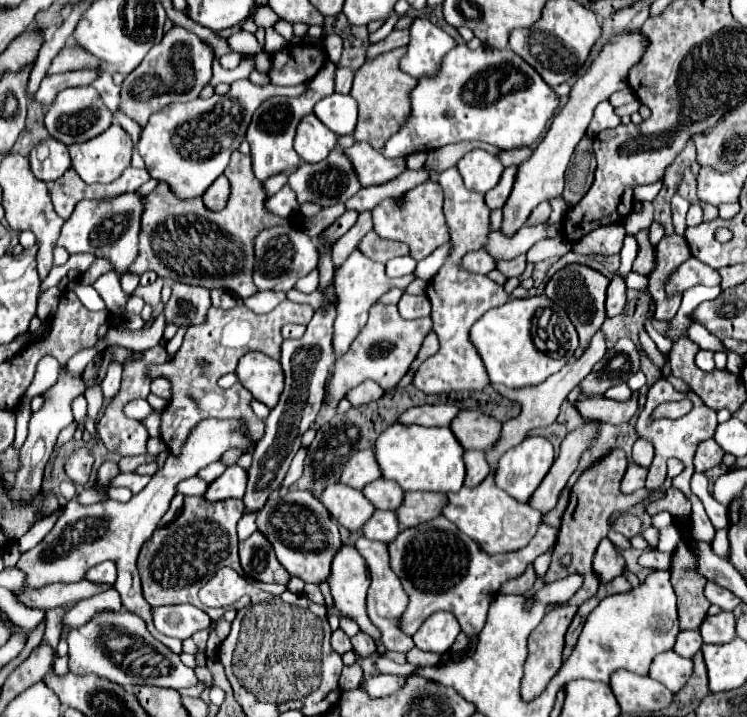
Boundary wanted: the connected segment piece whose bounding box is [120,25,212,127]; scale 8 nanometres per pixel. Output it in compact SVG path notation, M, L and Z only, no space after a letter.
M174 25L164 39L148 51L142 63L124 77L120 87L120 111L130 119L136 119L140 127L146 125L148 117L170 103L186 103L198 99L204 85L212 79L212 53L210 49L184 27Z

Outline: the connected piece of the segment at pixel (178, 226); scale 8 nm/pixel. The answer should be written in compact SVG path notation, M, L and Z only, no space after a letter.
M240 151L232 153L230 183L230 201L222 211L210 211L202 203L202 197L178 199L168 183L158 183L158 187L144 197L140 253L130 271L138 275L144 271L156 271L164 279L206 289L224 289L240 299L254 295L258 291L252 281L254 239L260 231L276 225L298 227L298 221L296 217L278 219L266 211L266 189L264 183L254 179L250 155L242 155Z

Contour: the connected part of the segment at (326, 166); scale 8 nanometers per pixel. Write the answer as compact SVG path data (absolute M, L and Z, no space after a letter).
M334 149L328 155L328 159L320 161L320 163L314 163L314 165L304 163L296 173L292 173L288 177L288 185L296 191L298 203L312 201L312 203L318 203L320 207L328 207L334 203L346 203L346 199L350 199L360 189L356 173L354 173L350 161L346 159L346 155L342 153L342 149Z

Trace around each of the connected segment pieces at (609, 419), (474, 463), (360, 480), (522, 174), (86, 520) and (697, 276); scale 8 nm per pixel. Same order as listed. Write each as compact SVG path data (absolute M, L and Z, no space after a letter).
M638 391L632 393L628 401L614 401L606 397L588 397L580 403L576 403L580 415L584 419L598 419L602 423L624 423L628 421L638 407Z
M464 451L464 463L466 463L464 487L476 487L490 475L490 465L482 451Z
M364 449L364 451L358 451L350 457L350 461L346 463L344 471L342 471L342 483L348 485L348 487L354 487L354 489L362 489L366 487L368 483L380 479L380 467L378 467L378 461L376 461L376 455L372 449Z
M622 33L622 35L614 37L614 41L610 45L606 45L602 49L600 57L590 65L586 75L582 75L576 81L576 85L572 87L572 93L570 93L570 101L556 113L556 117L554 117L546 137L538 145L538 149L532 153L532 157L528 161L524 161L518 167L518 179L514 181L514 189L510 193L510 199L506 201L506 205L502 209L504 217L502 217L500 231L504 235L516 235L518 229L522 229L526 225L528 215L532 213L532 209L538 203L562 197L566 167L568 167L570 157L574 153L574 147L584 137L588 123L592 121L596 105L600 101L608 99L614 91L624 89L628 85L626 75L628 75L630 67L640 61L640 57L644 53L644 45L646 43L644 43L640 33Z
M206 419L202 421L188 437L182 455L174 457L168 455L166 465L152 477L152 481L138 493L134 495L128 503L118 503L118 501L102 501L94 505L82 507L78 501L70 501L58 519L58 523L52 527L52 531L30 551L22 553L16 567L26 575L26 583L22 591L26 589L42 589L50 583L78 583L86 577L88 569L94 565L114 559L117 565L117 579L114 588L122 595L124 609L140 615L144 621L148 621L148 627L156 639L160 639L168 649L174 653L182 653L182 641L177 638L170 639L162 633L158 633L152 623L150 623L150 607L142 597L140 589L140 577L136 569L136 557L140 553L140 547L144 545L146 539L154 533L158 521L166 513L172 497L176 495L176 483L188 477L194 477L198 469L214 463L220 459L220 455L228 447L240 447L246 449L250 447L248 437L242 431L240 421L220 421L220 419Z
M690 257L668 275L664 289L666 289L666 295L670 297L674 293L684 293L686 289L696 285L708 285L708 287L720 285L720 275L716 269L710 269L706 263Z

